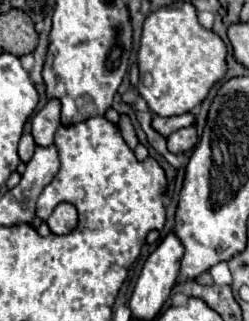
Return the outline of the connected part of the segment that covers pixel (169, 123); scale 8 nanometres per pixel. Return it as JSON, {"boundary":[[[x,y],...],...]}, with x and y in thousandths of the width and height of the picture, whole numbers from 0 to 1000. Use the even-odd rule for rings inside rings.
{"boundary":[[[727,355],[727,361],[687,361],[687,368],[647,368],[647,361],[622,361],[606,393],[647,417],[647,424],[679,424],[695,417],[703,405],[719,399],[743,399],[743,393],[767,393],[783,380],[783,368],[767,355]]]}

